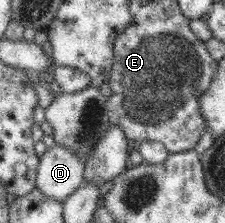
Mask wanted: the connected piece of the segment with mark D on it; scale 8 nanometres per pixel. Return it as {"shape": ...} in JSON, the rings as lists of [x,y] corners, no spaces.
{"shape":[[[61,144],[53,145],[42,154],[37,168],[35,185],[48,198],[55,198],[64,202],[67,196],[70,196],[84,182],[85,163],[82,162],[77,154]]]}

